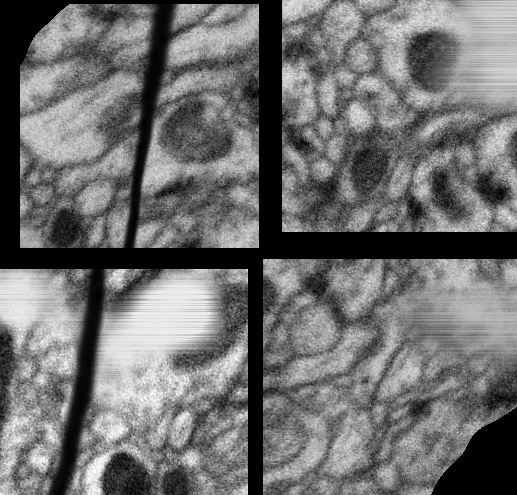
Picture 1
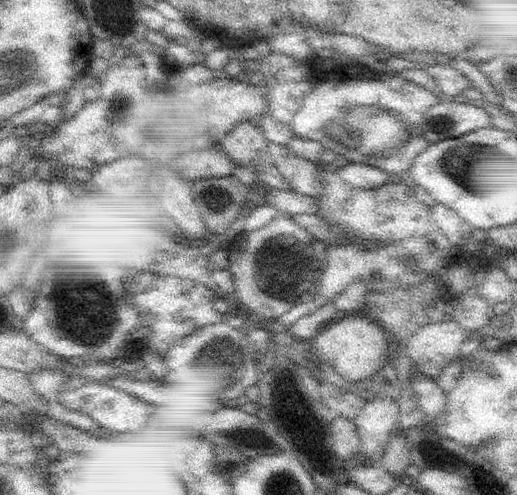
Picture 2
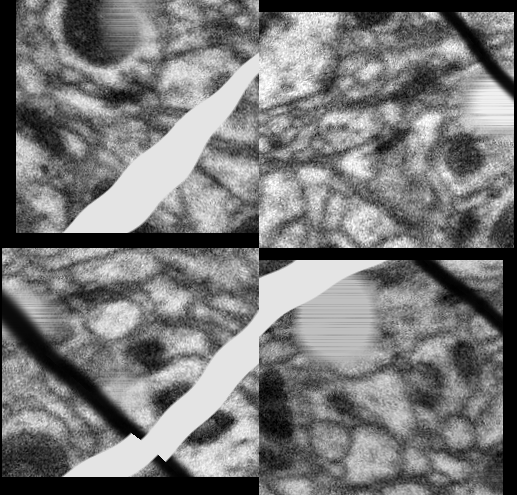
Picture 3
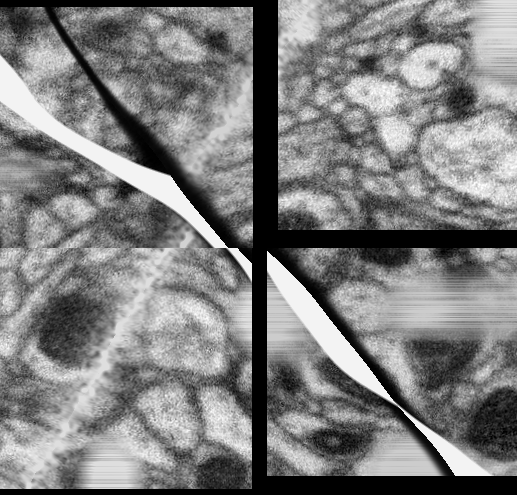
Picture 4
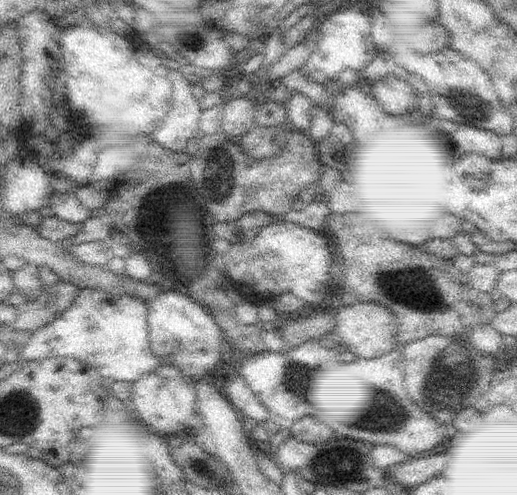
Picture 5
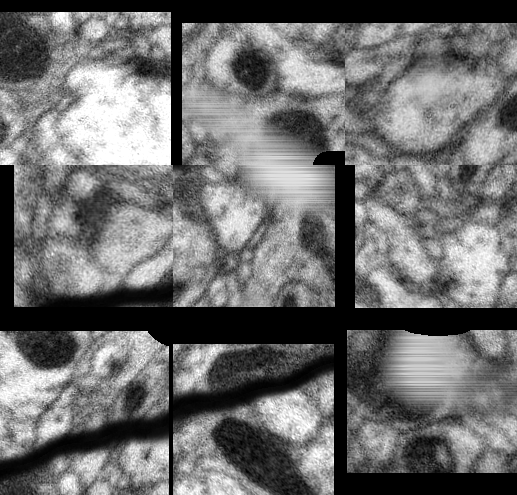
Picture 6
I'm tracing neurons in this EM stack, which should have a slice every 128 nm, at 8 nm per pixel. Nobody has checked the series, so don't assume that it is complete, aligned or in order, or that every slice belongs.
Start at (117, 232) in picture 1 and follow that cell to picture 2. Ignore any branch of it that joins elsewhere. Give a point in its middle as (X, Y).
(356, 349)

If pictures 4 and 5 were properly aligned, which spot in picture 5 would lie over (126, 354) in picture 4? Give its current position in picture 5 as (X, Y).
(134, 363)

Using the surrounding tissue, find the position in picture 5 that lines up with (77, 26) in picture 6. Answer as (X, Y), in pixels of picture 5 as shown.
(94, 211)

